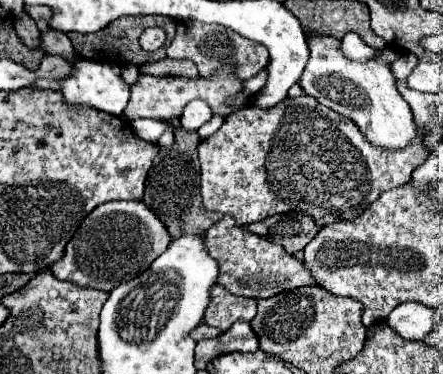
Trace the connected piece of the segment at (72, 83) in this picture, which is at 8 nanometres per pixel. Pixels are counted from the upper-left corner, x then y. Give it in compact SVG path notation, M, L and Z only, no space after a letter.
M81 60L73 64L75 70L69 78L61 80L63 86L63 96L69 106L75 104L85 104L85 106L95 106L97 110L103 110L107 114L121 116L127 102L129 102L129 86L123 82L119 66L107 64L107 62L93 62L93 60Z

